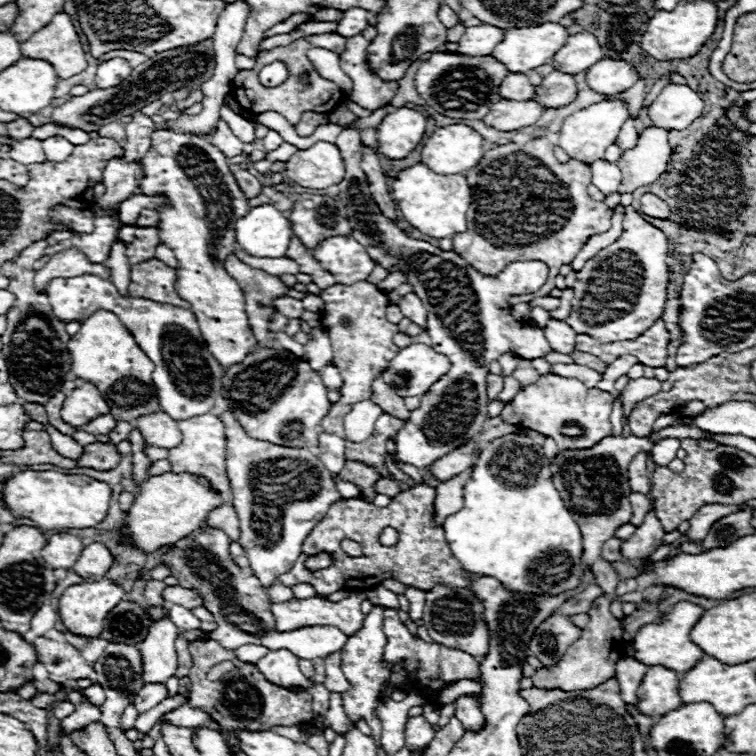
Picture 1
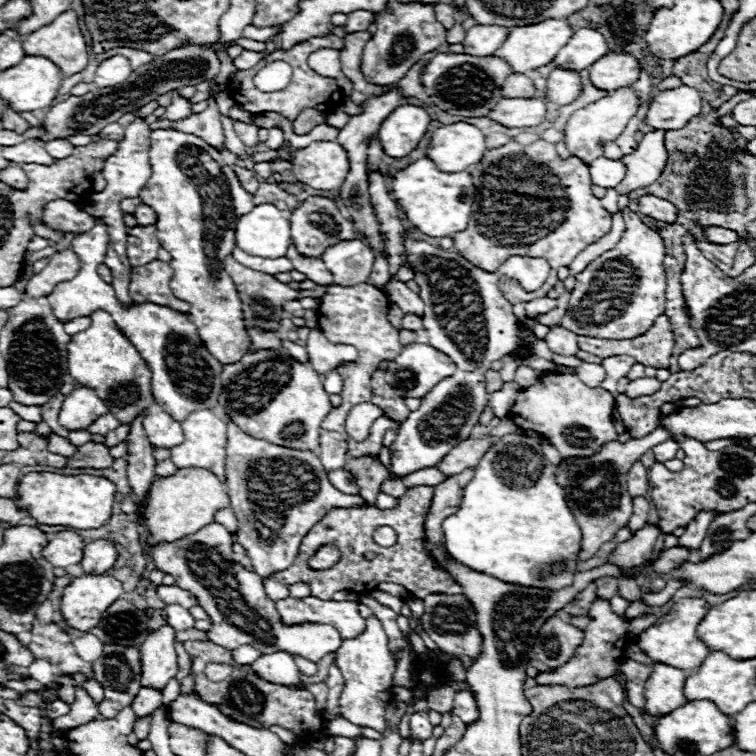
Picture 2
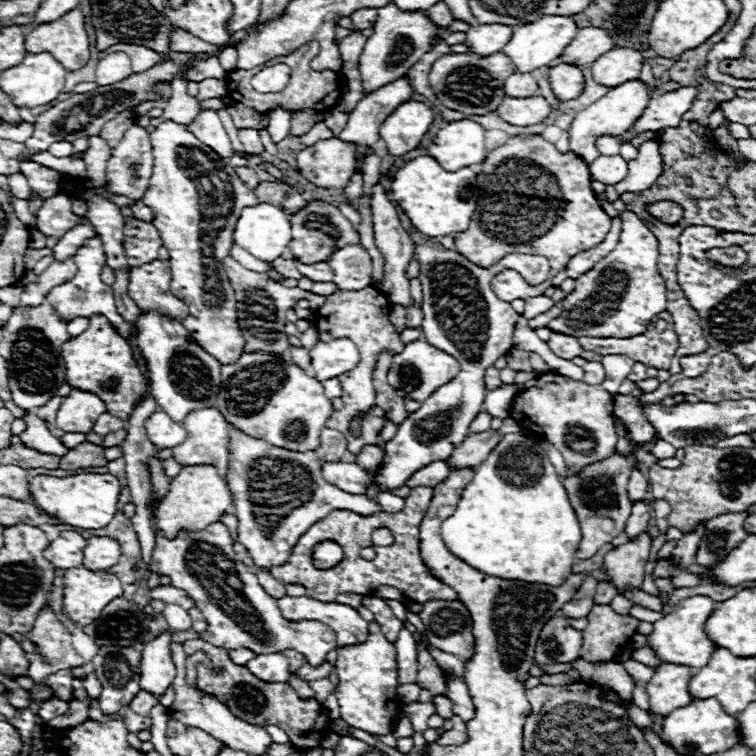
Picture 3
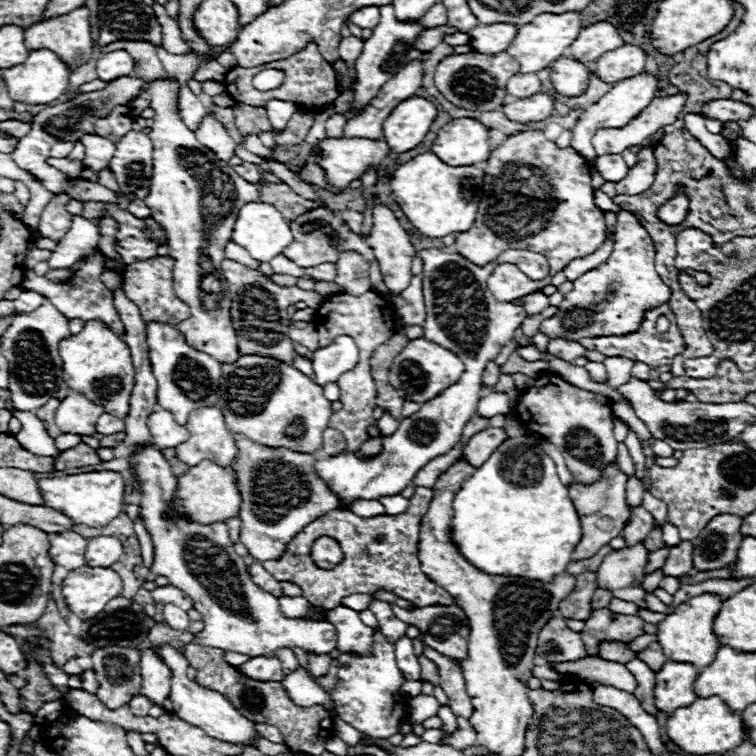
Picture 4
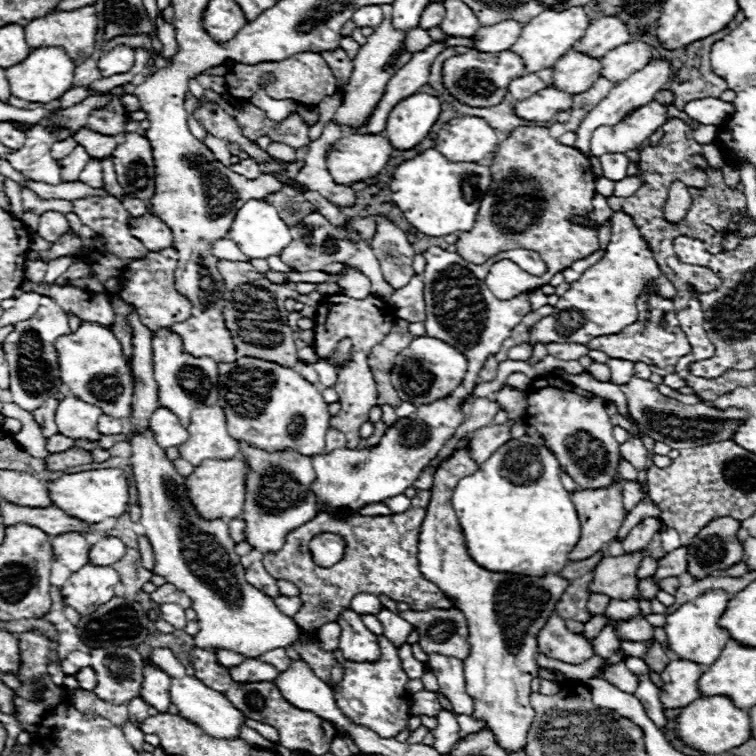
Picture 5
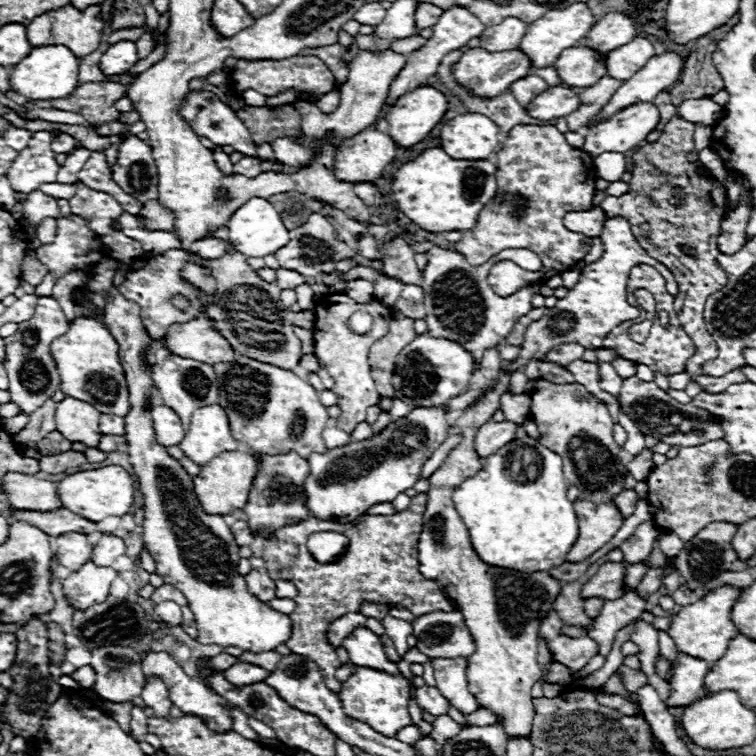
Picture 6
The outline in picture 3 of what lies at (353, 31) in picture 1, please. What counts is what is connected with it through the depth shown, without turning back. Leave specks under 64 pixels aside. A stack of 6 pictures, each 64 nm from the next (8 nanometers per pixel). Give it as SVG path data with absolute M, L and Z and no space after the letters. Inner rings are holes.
M356 10L356 14L350 14L352 24L356 26L356 30L364 30L364 28L372 28L376 24L378 18L378 10Z

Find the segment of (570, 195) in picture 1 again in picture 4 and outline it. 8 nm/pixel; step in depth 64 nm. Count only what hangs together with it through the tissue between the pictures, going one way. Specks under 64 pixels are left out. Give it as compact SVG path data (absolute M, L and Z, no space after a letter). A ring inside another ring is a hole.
M542 130L518 132L492 150L484 172L484 196L478 204L476 220L468 232L456 234L454 244L454 250L476 262L476 266L492 262L510 248L540 252L548 258L550 274L548 280L530 284L530 292L538 292L570 260L588 256L604 244L606 224L604 214L594 204L590 164L576 150L558 148ZM532 230L540 230L540 234Z

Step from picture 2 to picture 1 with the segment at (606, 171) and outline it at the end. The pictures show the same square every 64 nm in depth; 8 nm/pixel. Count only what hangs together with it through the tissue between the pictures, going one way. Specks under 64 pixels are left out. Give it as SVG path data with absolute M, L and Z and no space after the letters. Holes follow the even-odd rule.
M606 160L592 162L592 184L598 186L604 194L616 192L616 188L620 186L620 180L622 180L622 172L616 164L610 164Z

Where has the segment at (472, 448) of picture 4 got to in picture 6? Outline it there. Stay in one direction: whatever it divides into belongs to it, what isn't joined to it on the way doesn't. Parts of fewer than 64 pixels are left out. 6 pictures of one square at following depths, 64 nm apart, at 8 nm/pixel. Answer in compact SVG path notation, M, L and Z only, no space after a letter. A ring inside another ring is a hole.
M508 420L486 422L484 426L480 426L480 430L476 432L476 438L474 438L478 456L488 458L496 450L500 450L500 446L506 446L508 442L512 442L516 438L516 432L518 432L518 424L514 424L514 422L508 422Z

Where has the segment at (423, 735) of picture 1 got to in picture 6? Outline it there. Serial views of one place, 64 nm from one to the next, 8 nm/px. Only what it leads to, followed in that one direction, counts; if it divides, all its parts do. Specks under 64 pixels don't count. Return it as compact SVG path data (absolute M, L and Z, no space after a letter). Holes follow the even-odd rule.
M422 686L422 688L418 688L416 690L416 700L418 700L418 704L420 704L422 710L428 710L434 716L448 714L450 702L434 686Z

